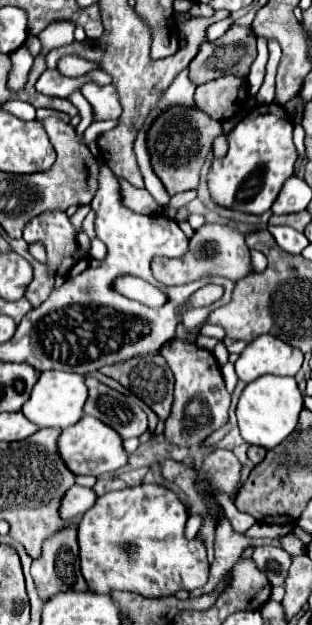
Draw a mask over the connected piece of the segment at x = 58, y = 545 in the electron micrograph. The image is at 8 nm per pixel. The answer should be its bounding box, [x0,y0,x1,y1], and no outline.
[32,519,90,601]

